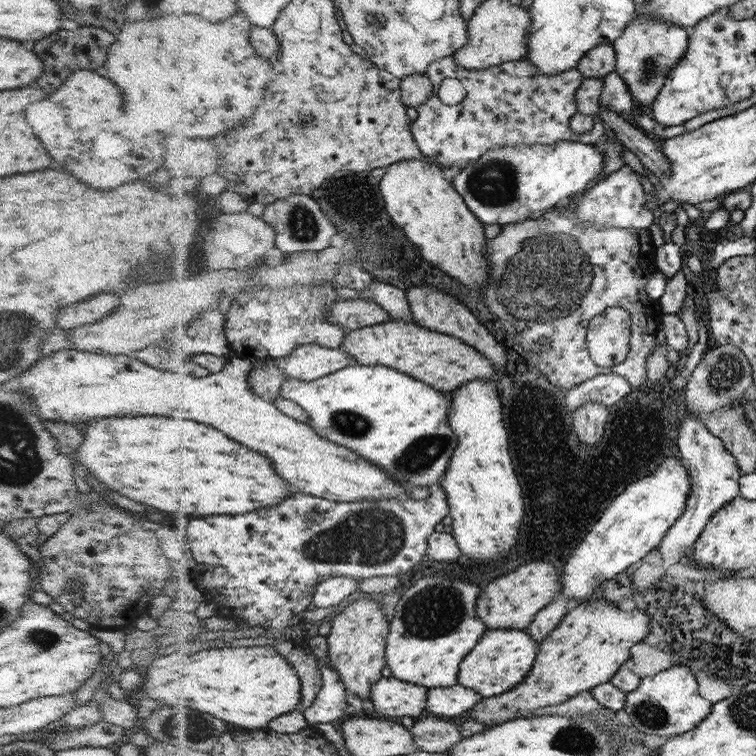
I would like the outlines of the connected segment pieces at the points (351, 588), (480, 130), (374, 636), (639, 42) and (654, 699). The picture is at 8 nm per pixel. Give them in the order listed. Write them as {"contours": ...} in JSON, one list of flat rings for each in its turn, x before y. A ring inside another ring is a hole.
{"contours":[[[350,576,329,578,320,584,315,595,315,604,320,608,332,608,348,600,352,594,361,590,361,580]],[[453,56,435,60,427,69,425,76,432,82,432,94,424,102,423,107,418,107,418,118,412,122,412,132,420,145,424,155,430,157,434,164,444,167,458,166,463,170,468,163,480,159,486,151,500,149,506,145,532,145,554,144,558,141,582,141,586,144,598,144,606,136,605,123,597,114,593,114,595,125,585,135,577,136,569,130,569,124,576,109,576,91,580,88,584,76,577,69,564,72,554,77,538,75,535,67,531,66,524,58,513,62,503,63,486,71,466,71,455,64],[444,78,454,78,464,83,467,92,465,98,455,106,447,106,440,101,438,89]],[[364,598,348,606,334,618,329,642,329,664,340,671,346,688,366,701,372,702,372,690,384,678,384,668,389,668,387,660,388,639,392,624,388,622,380,602]],[[640,14,628,24,623,35,611,46,615,50,615,72,624,80,636,104,652,105,663,90,671,72,690,47,690,38,682,26,652,20]],[[676,664,658,674,641,679,640,684,626,693,621,715,632,727,652,736,683,735,699,726,710,714,712,703,699,695,696,673,685,665]]]}

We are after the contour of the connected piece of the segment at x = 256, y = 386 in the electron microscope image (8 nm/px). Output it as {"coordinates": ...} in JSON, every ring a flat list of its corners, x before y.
{"coordinates":[[305,344,298,346,290,356,286,358,268,358,268,359,253,359,254,370,250,374,250,387,261,397,266,400,276,400,282,392,282,384,287,377,297,378,305,381,314,381,326,376,330,376,335,372,344,370,349,366,359,364,358,358,346,349,330,348,321,344]]}

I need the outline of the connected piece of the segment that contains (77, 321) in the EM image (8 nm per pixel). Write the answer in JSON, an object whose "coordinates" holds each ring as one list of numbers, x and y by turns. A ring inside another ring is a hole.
{"coordinates":[[96,294,90,300,78,302,78,304,70,304,60,308,58,318,56,318,56,325,65,331,74,329,78,325,88,325,100,319,104,319,114,308,120,305,120,298,116,298,114,294]]}

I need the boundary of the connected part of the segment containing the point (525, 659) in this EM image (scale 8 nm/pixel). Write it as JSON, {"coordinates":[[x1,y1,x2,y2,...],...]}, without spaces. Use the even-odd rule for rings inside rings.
{"coordinates":[[487,629,474,650,460,664,458,682,486,698,502,695,530,674,539,655,539,644,525,629]]}

